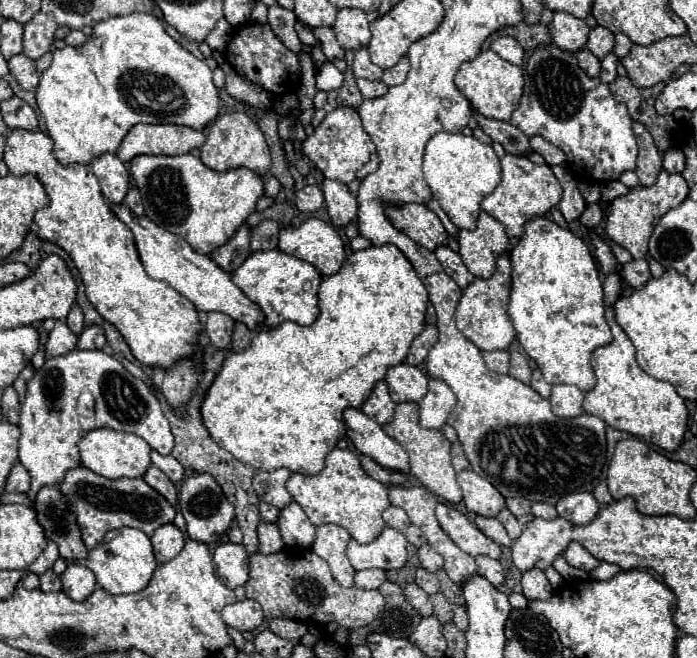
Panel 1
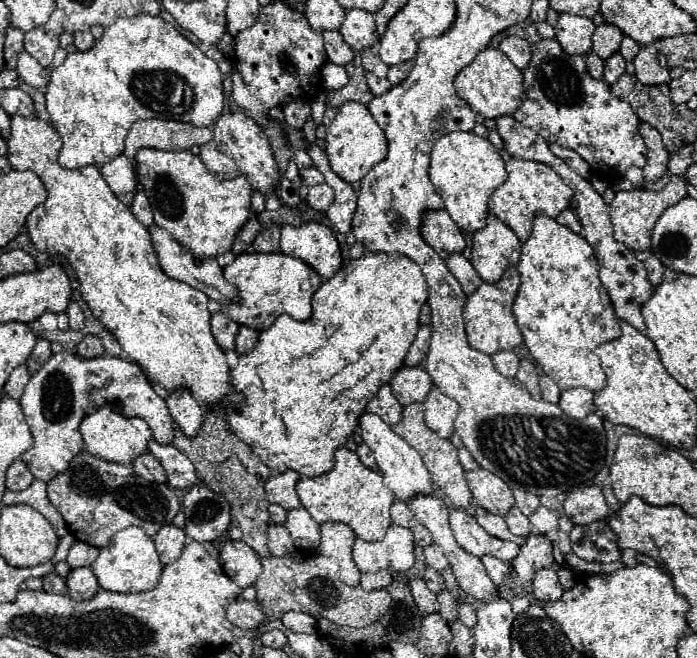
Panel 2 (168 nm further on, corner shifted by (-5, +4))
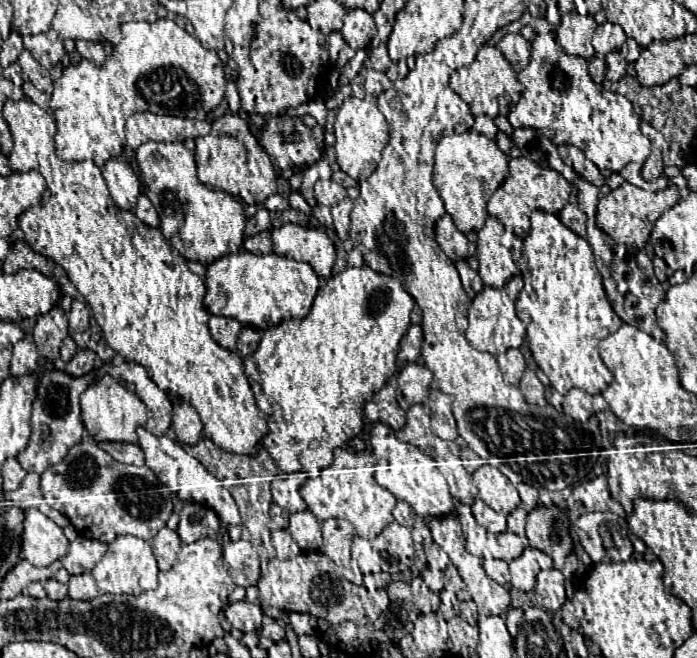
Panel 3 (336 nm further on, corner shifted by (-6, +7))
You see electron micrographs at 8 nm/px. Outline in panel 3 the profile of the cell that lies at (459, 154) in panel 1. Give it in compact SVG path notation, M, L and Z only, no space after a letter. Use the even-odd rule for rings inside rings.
M474 131L446 135L436 147L434 177L438 195L442 197L446 213L454 219L456 227L462 233L478 231L488 217L488 199L508 177L508 155L504 155L492 139L486 139Z

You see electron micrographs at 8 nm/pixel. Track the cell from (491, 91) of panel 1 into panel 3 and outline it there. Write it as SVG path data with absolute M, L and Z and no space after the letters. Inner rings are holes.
M484 45L478 51L472 65L462 67L454 75L450 75L450 87L468 103L474 117L488 115L494 119L498 115L508 115L516 107L516 103L522 95L522 85L516 79L514 69L506 61L506 57L500 53L500 49L492 47L492 45Z

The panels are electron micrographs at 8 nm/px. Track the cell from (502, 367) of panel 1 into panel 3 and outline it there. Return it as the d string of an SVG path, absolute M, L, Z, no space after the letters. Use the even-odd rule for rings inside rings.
M518 349L504 351L504 353L498 355L498 365L500 365L500 371L502 371L506 383L518 387L520 377L522 377L522 371L526 369L526 361L524 361L522 353Z

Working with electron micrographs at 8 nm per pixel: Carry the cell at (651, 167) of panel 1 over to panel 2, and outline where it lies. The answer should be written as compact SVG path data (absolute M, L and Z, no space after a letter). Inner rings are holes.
M641 122L639 126L639 134L641 138L645 140L647 144L647 166L643 168L645 172L645 180L647 182L655 182L657 178L661 178L667 170L667 162L669 162L669 152L665 150L663 142L661 142L661 136L659 132L647 124L647 122Z

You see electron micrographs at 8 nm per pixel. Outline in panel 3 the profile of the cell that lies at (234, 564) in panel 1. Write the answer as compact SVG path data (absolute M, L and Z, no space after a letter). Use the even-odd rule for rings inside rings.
M240 539L240 541L226 543L222 557L224 557L224 563L228 565L230 575L236 585L240 585L240 587L256 585L256 581L260 577L260 559L250 541Z

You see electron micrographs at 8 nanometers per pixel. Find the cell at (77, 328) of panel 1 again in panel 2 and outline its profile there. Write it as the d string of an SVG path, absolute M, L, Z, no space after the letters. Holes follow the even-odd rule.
M71 302L69 310L67 310L67 316L69 316L69 324L71 324L73 330L81 330L83 328L83 312L81 312L77 302Z

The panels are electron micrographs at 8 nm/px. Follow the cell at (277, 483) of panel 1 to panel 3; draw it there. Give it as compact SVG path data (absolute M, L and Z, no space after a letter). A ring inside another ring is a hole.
M302 471L300 473L288 473L284 477L276 477L270 485L274 503L280 505L288 513L306 511L306 503L298 493L298 489L302 487L304 481L306 481L306 475Z

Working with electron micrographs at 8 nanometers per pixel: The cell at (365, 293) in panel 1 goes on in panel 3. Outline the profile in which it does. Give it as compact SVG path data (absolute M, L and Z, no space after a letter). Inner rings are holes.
M368 265L348 267L318 289L314 305L304 319L288 319L264 331L258 349L243 361L258 407L266 413L268 433L262 437L262 447L280 471L326 469L334 461L334 449L362 431L366 399L396 375L400 341L410 327L412 307L412 295L396 277L380 275Z

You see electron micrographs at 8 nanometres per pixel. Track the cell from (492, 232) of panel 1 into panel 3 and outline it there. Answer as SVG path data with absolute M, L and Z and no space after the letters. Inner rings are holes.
M488 217L478 231L476 257L484 285L504 287L506 281L520 273L522 239L508 231L496 217Z

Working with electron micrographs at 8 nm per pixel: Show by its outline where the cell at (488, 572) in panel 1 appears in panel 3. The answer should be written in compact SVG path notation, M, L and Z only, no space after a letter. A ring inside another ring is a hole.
M484 559L484 569L486 569L486 575L492 577L496 583L500 583L500 585L510 583L510 571L508 571L506 561L502 561L502 559Z

